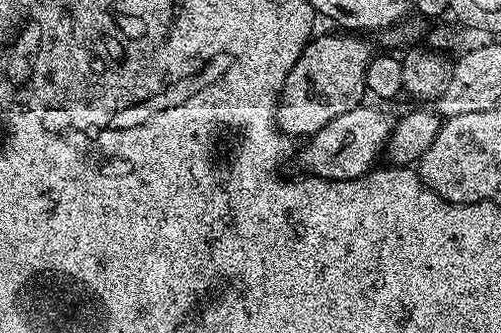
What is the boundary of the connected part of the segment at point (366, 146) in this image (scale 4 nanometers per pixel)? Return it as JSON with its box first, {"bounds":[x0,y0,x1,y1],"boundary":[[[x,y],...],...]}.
{"bounds":[303,104,393,182],"boundary":[[[361,104],[337,120],[329,120],[325,128],[306,139],[303,162],[308,171],[329,182],[344,182],[350,178],[362,178],[376,165],[379,153],[385,150],[393,129],[392,119],[387,119],[375,106]]]}

